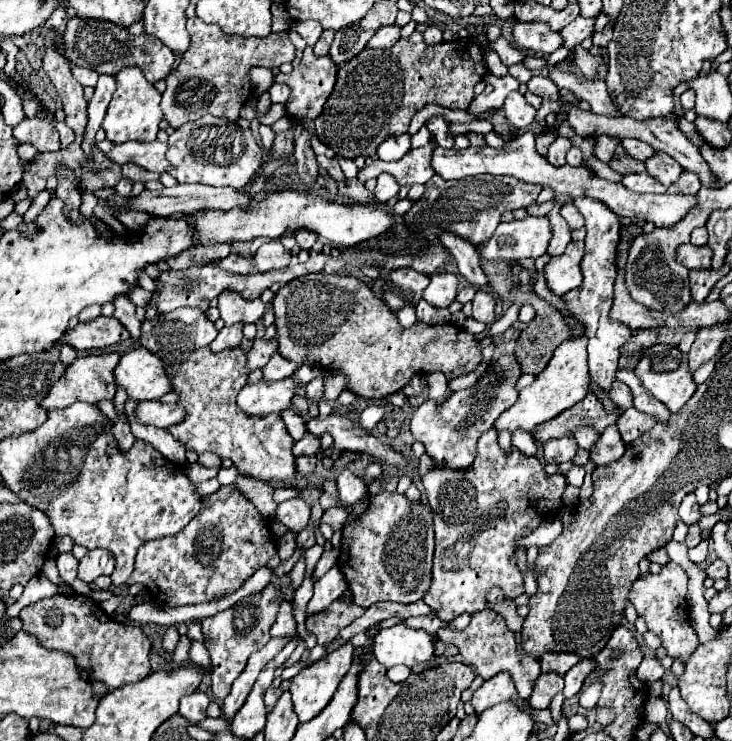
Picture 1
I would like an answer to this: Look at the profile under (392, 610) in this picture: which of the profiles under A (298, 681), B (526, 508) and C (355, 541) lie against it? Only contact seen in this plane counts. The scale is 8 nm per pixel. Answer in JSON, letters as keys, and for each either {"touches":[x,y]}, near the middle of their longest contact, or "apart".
{"A":{"touches":[339,647]},"B":{"touches":[429,607]},"C":{"touches":[394,602]}}

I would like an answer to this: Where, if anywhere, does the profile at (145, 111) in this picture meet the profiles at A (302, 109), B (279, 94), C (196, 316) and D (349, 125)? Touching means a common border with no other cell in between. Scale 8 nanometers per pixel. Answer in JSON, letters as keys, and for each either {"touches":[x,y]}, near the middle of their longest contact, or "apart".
{"A":"apart","B":"apart","C":"apart","D":"apart"}

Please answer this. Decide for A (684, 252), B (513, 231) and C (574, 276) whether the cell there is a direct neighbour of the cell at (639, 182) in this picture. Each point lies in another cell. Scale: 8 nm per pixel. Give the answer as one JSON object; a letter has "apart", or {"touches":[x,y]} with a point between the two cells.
{"A":"apart","B":"apart","C":"apart"}

